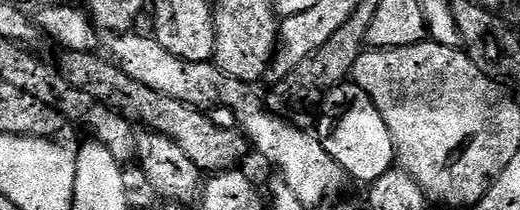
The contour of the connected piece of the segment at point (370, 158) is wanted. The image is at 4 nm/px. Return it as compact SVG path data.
M354 82L343 85L344 100L348 105L344 108L344 113L336 120L336 125L332 128L332 133L323 137L322 143L326 154L342 166L342 170L353 181L361 180L364 186L371 186L382 174L386 174L397 163L396 147L394 138L390 134L390 126L378 114L378 106Z

